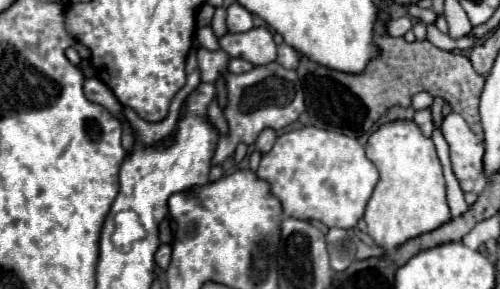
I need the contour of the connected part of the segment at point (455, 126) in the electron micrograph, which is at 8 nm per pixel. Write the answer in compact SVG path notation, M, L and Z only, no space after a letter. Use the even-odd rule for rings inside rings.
M448 113L442 121L442 133L450 145L452 171L462 191L472 191L478 177L482 177L484 143L470 131L468 123L458 113Z

